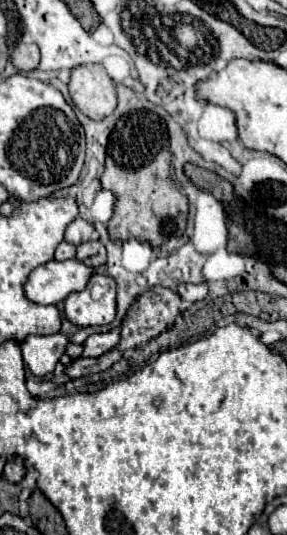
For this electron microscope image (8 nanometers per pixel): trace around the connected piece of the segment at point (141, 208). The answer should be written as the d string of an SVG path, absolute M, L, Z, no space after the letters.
M147 110L131 112L119 118L115 130L111 132L111 140L107 146L107 160L105 160L105 172L101 176L101 186L105 190L111 190L117 198L113 206L113 216L107 224L109 238L111 240L129 240L135 238L139 242L149 242L151 248L163 246L171 236L183 236L185 224L187 224L187 196L183 196L175 182L171 180L171 154L169 154L169 138L167 138L167 126L165 122L155 114Z

